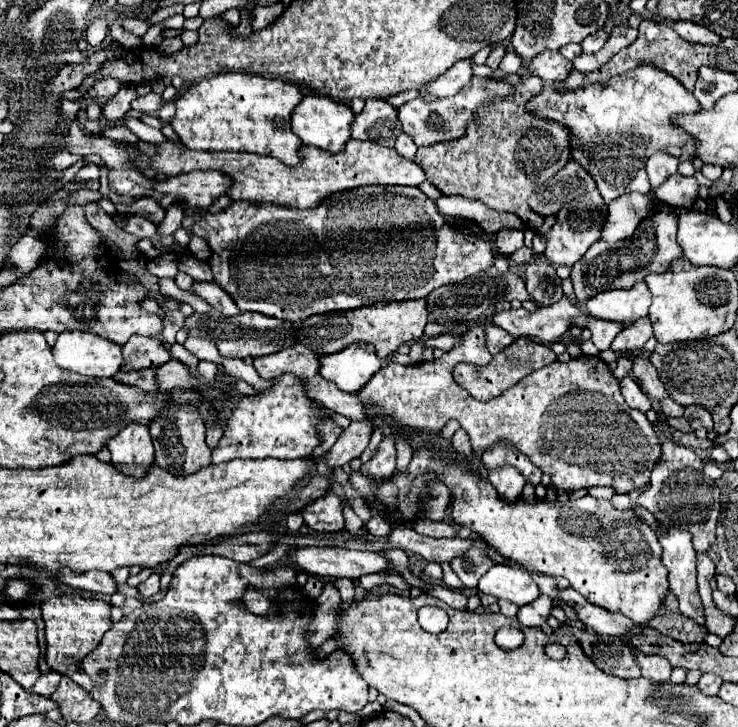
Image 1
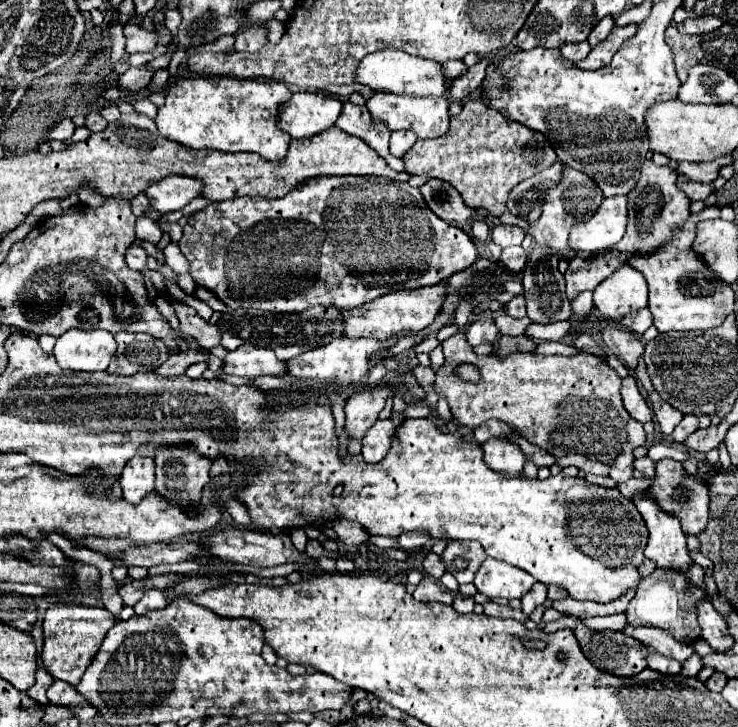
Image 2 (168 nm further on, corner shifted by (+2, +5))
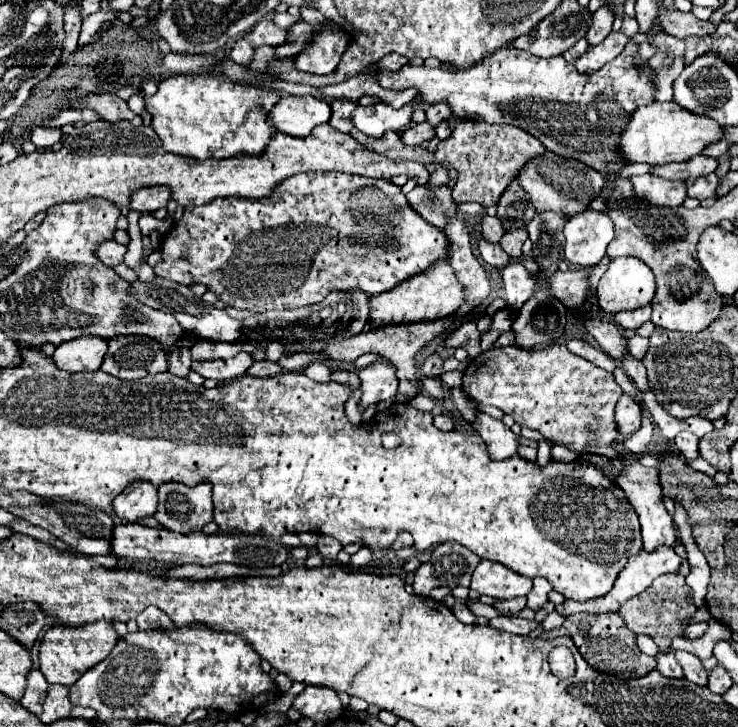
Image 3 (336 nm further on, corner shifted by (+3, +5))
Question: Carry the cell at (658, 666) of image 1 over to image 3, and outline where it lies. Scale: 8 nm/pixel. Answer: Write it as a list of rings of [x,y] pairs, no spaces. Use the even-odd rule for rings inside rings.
[[[672,651],[660,653],[660,655],[656,657],[656,661],[658,661],[656,671],[660,671],[664,677],[682,677],[682,667],[680,667],[680,663],[674,659]]]

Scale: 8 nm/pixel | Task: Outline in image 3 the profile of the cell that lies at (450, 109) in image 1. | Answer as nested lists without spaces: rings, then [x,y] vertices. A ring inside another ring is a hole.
[[[372,103],[368,107],[356,107],[352,113],[354,127],[368,137],[382,137],[386,131],[400,131],[410,125],[414,113],[414,103],[402,109],[392,109],[386,103]]]

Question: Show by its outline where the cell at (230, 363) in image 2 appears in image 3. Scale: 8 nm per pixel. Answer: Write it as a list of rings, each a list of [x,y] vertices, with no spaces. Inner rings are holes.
[[[238,353],[236,357],[230,357],[230,359],[192,363],[192,369],[196,369],[196,373],[200,373],[202,377],[210,377],[210,379],[220,381],[220,379],[238,379],[252,365],[254,365],[254,359],[250,353]]]

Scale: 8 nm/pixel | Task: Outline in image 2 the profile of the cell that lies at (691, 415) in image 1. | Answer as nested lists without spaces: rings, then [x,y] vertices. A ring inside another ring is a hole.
[[[685,415],[683,421],[675,427],[675,431],[673,431],[671,435],[673,435],[673,439],[675,439],[677,443],[685,443],[685,439],[687,439],[691,433],[695,433],[697,429],[699,429],[699,419],[697,419],[695,415]]]

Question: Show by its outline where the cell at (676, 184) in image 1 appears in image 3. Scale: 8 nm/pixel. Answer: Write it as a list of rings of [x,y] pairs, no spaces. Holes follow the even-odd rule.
[[[710,173],[706,177],[696,179],[694,183],[688,183],[688,197],[702,201],[708,197],[716,197],[716,189],[718,189],[718,177],[716,173]]]

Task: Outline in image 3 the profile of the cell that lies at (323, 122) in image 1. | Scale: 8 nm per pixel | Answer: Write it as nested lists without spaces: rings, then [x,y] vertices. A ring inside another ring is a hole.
[[[306,95],[306,97],[284,97],[272,111],[272,125],[290,137],[306,137],[316,125],[328,123],[332,111],[328,101]]]

